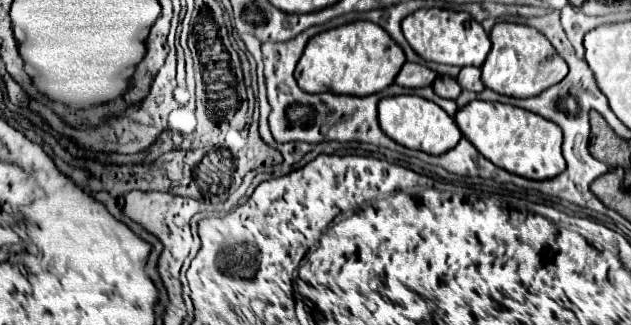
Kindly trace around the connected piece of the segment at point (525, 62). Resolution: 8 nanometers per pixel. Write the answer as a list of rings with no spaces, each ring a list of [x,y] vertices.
[[[499,22],[493,26],[489,38],[493,46],[485,64],[481,66],[483,72],[481,78],[487,88],[499,94],[507,94],[515,98],[537,96],[567,76],[567,62],[555,52],[549,40],[545,40],[545,36],[531,26]]]

